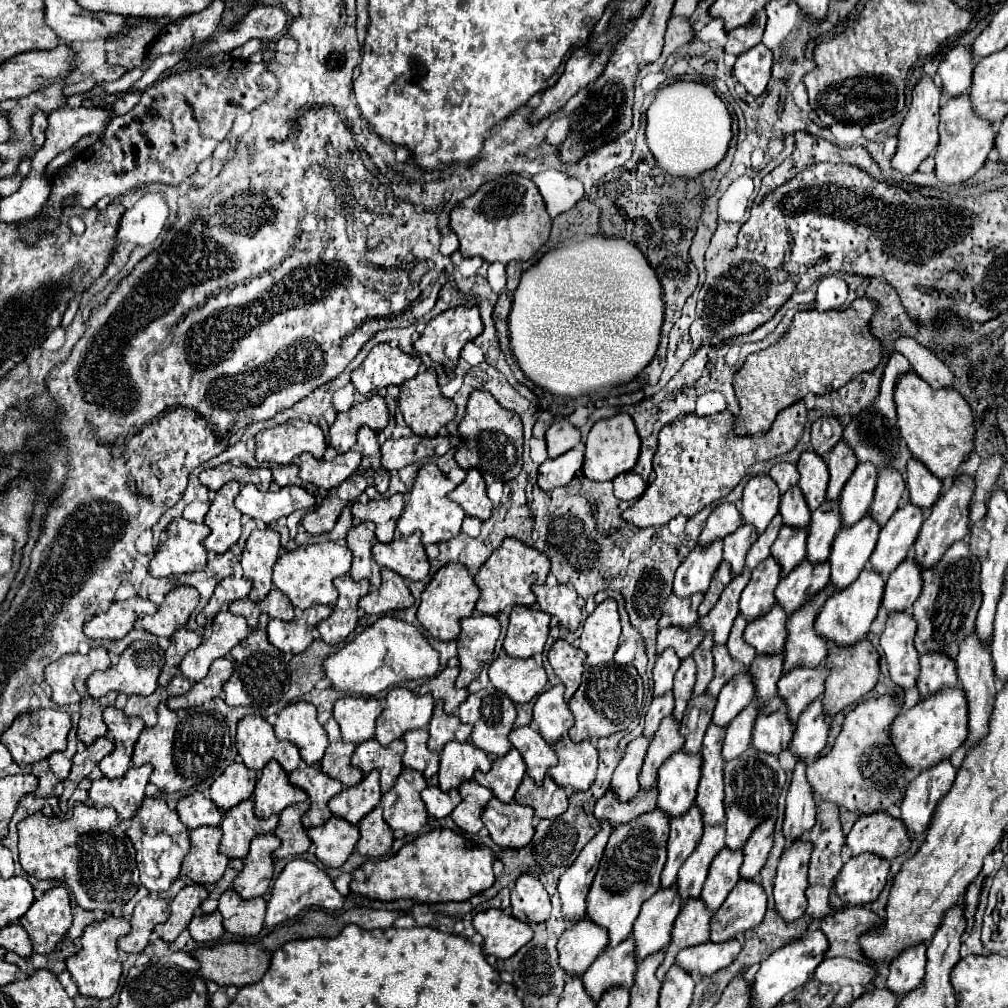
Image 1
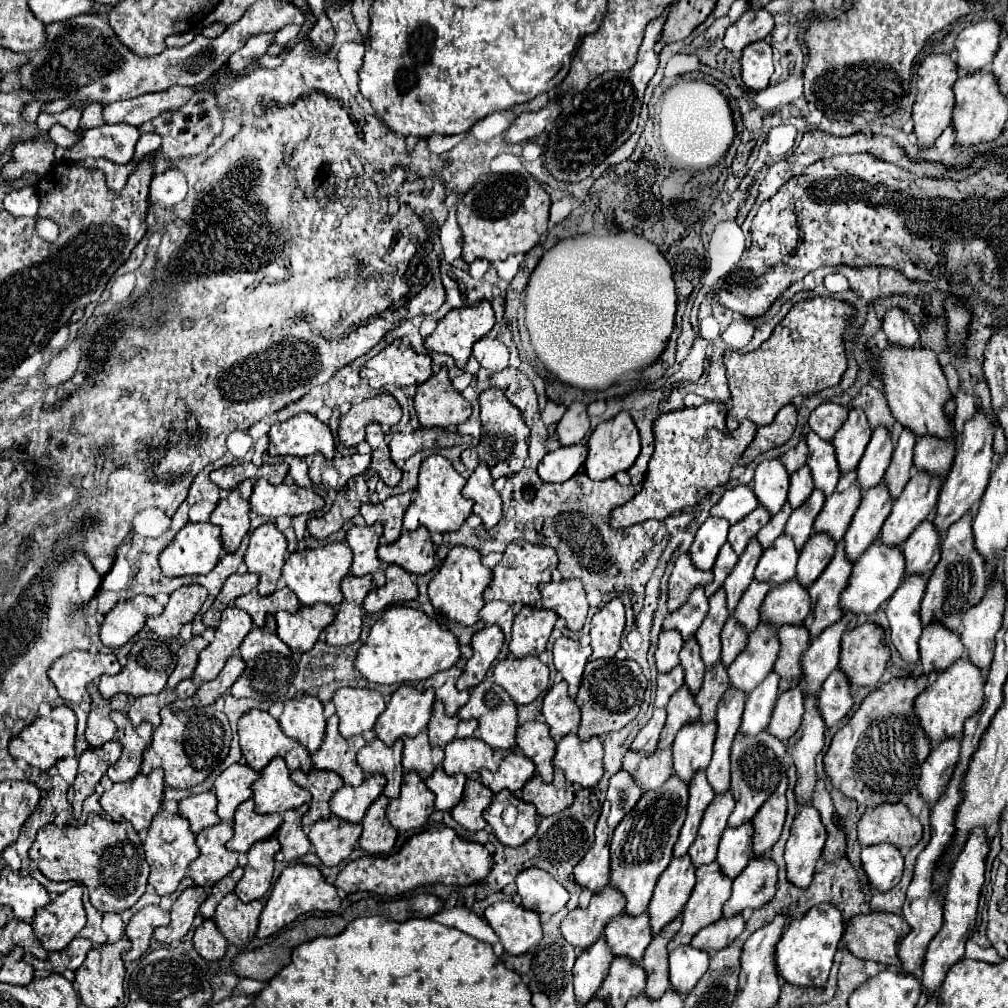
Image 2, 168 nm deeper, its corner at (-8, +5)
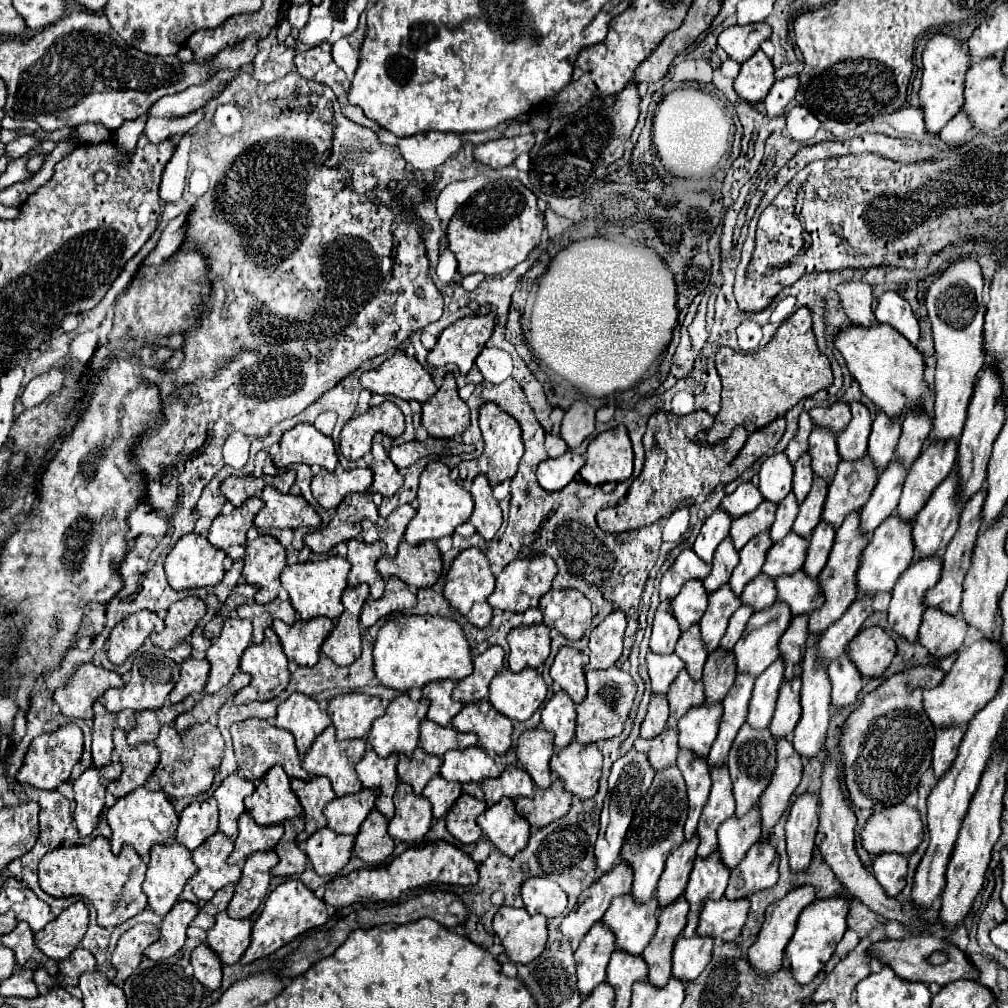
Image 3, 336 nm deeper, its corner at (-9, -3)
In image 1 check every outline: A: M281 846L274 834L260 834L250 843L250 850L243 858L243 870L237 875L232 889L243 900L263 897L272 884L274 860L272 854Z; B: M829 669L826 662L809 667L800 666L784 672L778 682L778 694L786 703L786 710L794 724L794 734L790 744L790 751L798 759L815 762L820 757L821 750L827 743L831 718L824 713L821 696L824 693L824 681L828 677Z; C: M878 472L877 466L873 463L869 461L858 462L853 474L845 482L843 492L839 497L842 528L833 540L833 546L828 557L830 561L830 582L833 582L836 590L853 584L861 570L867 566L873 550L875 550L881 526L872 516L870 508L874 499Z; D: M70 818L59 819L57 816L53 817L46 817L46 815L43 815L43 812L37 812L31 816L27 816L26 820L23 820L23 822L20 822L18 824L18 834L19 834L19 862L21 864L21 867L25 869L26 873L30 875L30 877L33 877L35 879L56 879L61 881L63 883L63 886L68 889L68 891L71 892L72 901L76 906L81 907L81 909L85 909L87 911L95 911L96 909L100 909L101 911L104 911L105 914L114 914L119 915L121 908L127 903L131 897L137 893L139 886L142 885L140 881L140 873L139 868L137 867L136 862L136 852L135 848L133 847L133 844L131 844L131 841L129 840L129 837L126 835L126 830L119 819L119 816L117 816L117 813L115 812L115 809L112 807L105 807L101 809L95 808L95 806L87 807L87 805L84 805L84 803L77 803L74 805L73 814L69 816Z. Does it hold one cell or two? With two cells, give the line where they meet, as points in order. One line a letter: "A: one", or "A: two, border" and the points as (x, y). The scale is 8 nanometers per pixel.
A: one
B: two, border (820, 698), (815, 698), (798, 715), (795, 724)
C: two, border (869, 512), (861, 516), (854, 523), (842, 527)
D: one

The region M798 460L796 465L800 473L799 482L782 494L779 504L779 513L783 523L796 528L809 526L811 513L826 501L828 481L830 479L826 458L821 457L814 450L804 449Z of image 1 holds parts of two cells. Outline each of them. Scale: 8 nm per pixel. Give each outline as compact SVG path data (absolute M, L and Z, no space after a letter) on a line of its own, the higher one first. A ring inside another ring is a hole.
M804 449L796 465L800 473L799 487L811 512L826 501L830 473L826 458L812 449Z
M799 484L793 485L782 494L779 504L779 513L783 523L792 527L809 526L811 511Z

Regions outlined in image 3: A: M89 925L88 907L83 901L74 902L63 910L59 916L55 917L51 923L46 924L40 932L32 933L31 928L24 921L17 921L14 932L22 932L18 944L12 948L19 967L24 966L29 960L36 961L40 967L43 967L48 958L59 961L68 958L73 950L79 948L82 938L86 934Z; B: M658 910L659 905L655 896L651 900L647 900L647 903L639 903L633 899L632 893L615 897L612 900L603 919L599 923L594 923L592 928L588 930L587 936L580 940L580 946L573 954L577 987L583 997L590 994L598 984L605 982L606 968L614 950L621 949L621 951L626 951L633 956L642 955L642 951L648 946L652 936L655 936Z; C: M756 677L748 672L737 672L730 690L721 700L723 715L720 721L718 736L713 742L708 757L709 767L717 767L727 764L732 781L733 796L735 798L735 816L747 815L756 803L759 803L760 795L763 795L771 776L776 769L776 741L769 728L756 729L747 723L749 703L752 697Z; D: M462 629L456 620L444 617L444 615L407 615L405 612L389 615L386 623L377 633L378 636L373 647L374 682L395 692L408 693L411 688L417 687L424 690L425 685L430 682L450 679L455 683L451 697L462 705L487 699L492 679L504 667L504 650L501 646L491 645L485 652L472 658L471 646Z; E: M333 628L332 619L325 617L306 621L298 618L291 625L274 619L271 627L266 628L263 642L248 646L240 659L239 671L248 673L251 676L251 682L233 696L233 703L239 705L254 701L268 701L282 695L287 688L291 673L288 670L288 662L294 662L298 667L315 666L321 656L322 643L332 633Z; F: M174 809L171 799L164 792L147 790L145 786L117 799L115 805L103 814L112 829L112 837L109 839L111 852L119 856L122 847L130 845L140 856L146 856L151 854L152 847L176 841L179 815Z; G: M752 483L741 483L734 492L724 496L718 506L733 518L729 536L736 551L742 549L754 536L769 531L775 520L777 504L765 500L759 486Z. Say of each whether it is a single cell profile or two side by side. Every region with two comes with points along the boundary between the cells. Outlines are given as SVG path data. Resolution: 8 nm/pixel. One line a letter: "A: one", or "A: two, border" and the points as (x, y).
A: two, border (33, 933), (33, 943), (49, 957)
B: two, border (602, 920), (603, 924), (615, 937), (617, 948)
C: two, border (746, 723), (739, 728), (733, 738), (727, 751), (725, 762)
D: two, border (473, 658), (473, 669), (471, 672), (454, 682)
E: two, border (271, 626), (280, 642), (285, 657), (289, 661)
F: one
G: two, border (764, 500), (753, 510), (733, 518)

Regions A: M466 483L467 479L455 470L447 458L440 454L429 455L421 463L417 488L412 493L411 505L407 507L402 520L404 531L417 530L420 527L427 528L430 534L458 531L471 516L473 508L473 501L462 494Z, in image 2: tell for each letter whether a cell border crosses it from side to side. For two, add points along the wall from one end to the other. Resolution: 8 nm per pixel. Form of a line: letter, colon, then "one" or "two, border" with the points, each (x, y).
A: one

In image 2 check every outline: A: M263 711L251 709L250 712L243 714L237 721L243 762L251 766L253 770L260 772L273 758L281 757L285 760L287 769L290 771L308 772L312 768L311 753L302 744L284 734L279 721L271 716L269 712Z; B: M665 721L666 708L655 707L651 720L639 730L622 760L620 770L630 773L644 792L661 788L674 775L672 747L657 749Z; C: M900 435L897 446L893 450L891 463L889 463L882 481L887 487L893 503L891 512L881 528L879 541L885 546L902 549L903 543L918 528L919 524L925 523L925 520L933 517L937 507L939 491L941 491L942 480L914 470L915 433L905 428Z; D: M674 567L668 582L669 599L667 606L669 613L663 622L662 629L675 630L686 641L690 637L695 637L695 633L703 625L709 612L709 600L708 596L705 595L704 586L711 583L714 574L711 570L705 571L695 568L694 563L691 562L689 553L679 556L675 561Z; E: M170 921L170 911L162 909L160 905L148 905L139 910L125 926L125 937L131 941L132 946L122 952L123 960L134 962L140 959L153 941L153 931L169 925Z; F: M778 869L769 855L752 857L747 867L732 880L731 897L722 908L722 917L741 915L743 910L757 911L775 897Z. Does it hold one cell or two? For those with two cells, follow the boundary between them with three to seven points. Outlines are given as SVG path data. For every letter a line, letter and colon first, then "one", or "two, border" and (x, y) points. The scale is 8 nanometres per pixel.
A: one
B: two, border (656, 748), (650, 754), (630, 751)
C: two, border (913, 469), (902, 492), (893, 502)
D: two, border (703, 587), (698, 586), (684, 603), (669, 613)
E: one
F: one

